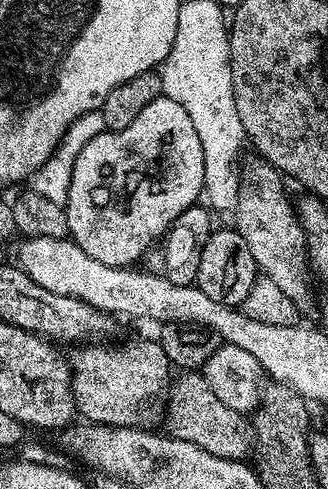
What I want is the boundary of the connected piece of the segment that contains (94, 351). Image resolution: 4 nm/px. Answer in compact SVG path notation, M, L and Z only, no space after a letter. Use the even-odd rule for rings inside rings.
M155 338L136 339L125 347L108 346L112 345L80 345L70 355L76 410L89 423L102 423L107 427L137 426L144 406L155 395L163 396L169 386L168 358Z

